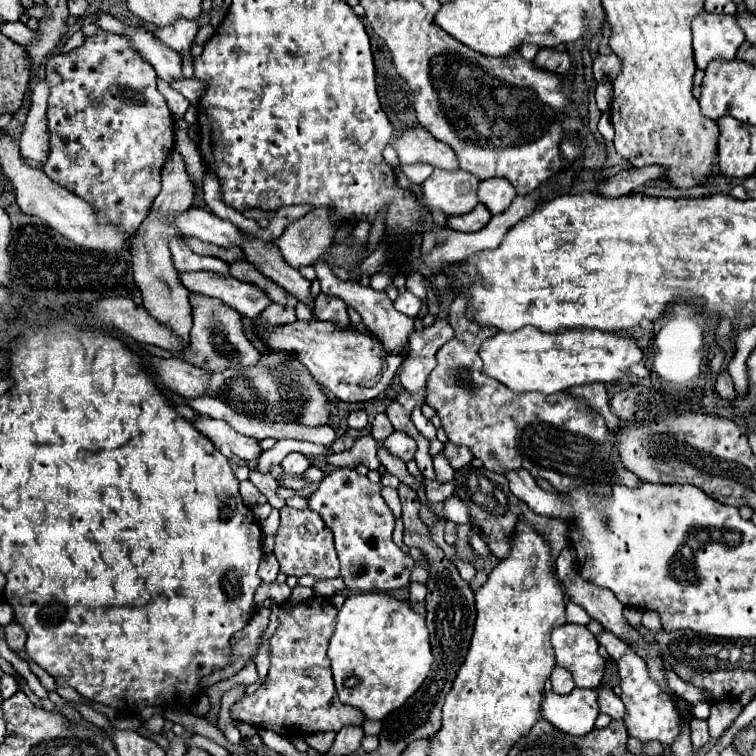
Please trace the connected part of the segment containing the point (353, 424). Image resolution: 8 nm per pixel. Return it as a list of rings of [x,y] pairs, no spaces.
[[[356,410],[348,416],[348,426],[350,428],[356,428],[356,430],[362,430],[364,426],[368,424],[368,418],[366,418],[366,412],[364,410]]]

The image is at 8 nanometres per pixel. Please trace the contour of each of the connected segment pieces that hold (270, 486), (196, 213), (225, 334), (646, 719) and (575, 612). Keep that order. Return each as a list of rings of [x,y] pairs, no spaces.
[[[250,468],[250,476],[248,476],[248,480],[268,498],[268,502],[272,504],[272,508],[276,508],[276,510],[282,510],[284,506],[286,506],[286,502],[282,500],[282,498],[278,498],[276,496],[276,488],[278,488],[278,482],[270,476],[270,474],[262,474],[262,472],[258,472],[256,468]]]
[[[190,208],[184,214],[180,214],[174,222],[182,236],[194,236],[202,242],[218,244],[222,248],[240,248],[240,230],[232,222],[218,218],[208,210]]]
[[[190,294],[190,304],[194,312],[194,328],[190,330],[190,344],[184,350],[186,362],[212,372],[222,372],[228,366],[252,366],[258,362],[260,352],[244,336],[242,316],[234,308],[204,294]]]
[[[628,650],[620,660],[618,660],[618,674],[620,674],[620,686],[622,686],[622,702],[626,706],[624,714],[624,724],[630,736],[638,738],[640,742],[652,742],[658,740],[664,746],[674,742],[674,738],[680,734],[680,712],[676,710],[674,700],[662,692],[656,682],[648,676],[646,662],[634,652]]]
[[[568,602],[568,606],[566,606],[566,620],[572,624],[582,624],[582,626],[588,626],[592,622],[592,618],[586,614],[586,610],[574,602]]]

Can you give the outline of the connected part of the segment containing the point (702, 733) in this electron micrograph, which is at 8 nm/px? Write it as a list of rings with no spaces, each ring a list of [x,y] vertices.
[[[692,720],[690,722],[690,732],[692,732],[692,746],[696,748],[696,750],[700,750],[702,746],[706,746],[708,744],[708,740],[710,740],[710,736],[708,736],[708,724],[704,722],[704,720]]]

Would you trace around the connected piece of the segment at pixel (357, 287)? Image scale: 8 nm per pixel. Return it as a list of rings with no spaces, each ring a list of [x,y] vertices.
[[[318,260],[314,264],[314,268],[316,268],[316,274],[318,274],[318,280],[322,284],[322,292],[324,294],[342,298],[350,308],[354,308],[362,316],[362,320],[366,324],[366,330],[372,332],[384,344],[386,350],[390,350],[390,352],[404,352],[402,348],[408,346],[408,336],[414,332],[414,320],[404,316],[404,314],[400,314],[400,312],[396,312],[394,306],[392,306],[392,300],[388,298],[386,292],[378,292],[378,290],[370,288],[370,286],[362,286],[356,280],[338,280],[332,274],[330,266],[326,262],[322,262],[322,260]]]

